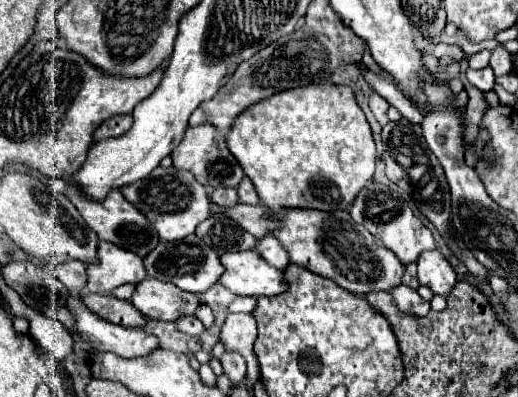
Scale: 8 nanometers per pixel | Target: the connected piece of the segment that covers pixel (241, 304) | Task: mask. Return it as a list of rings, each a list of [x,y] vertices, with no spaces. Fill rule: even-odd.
[[[235,298],[231,304],[231,312],[253,312],[255,298]]]

